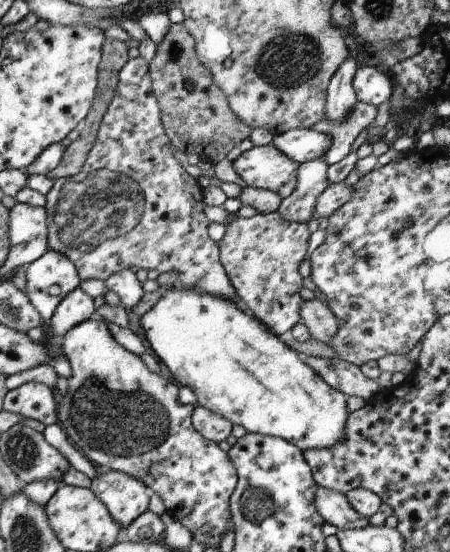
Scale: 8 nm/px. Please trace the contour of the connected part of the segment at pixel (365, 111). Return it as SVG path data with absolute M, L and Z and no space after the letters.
M358 101L345 119L317 122L313 127L317 131L328 133L332 137L330 150L324 156L328 166L340 162L352 150L354 139L374 122L378 114L378 107Z

